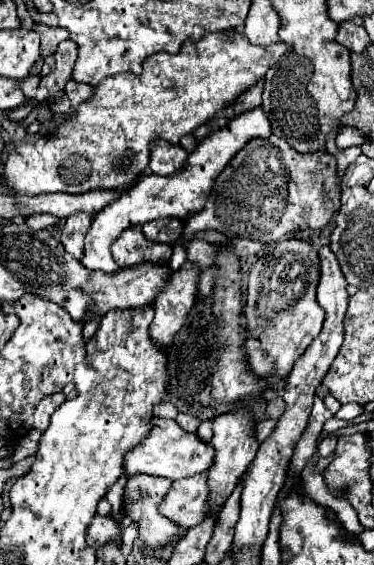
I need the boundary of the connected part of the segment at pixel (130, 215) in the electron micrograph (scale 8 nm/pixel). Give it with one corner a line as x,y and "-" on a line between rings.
261,108
249,110
249,112
233,118
233,122
229,122
225,128
215,130
213,134
203,138
197,144
197,148
189,154
185,170
171,174
171,176
157,176
157,174
141,176
133,188
123,192
117,200
113,200
101,212
95,214
93,224
85,236
85,256
81,260
83,266
89,270
103,270
107,274
115,274
119,270
119,266
113,262
111,244
121,236
121,232
125,228
145,224
149,220
157,220
157,218
165,218
165,216
175,216
175,218
185,220
185,216
189,212
199,212
207,200
207,194
213,188
215,178
219,176
219,172
255,136
261,136
261,138
271,136
271,124

